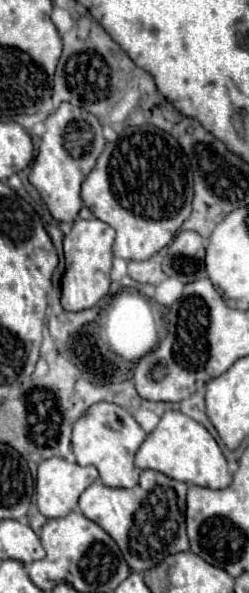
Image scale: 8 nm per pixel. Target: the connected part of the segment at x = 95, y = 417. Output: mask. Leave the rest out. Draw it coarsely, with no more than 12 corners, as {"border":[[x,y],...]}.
{"border":[[98,402],[74,424],[80,466],[134,488],[146,432],[128,408]]}

